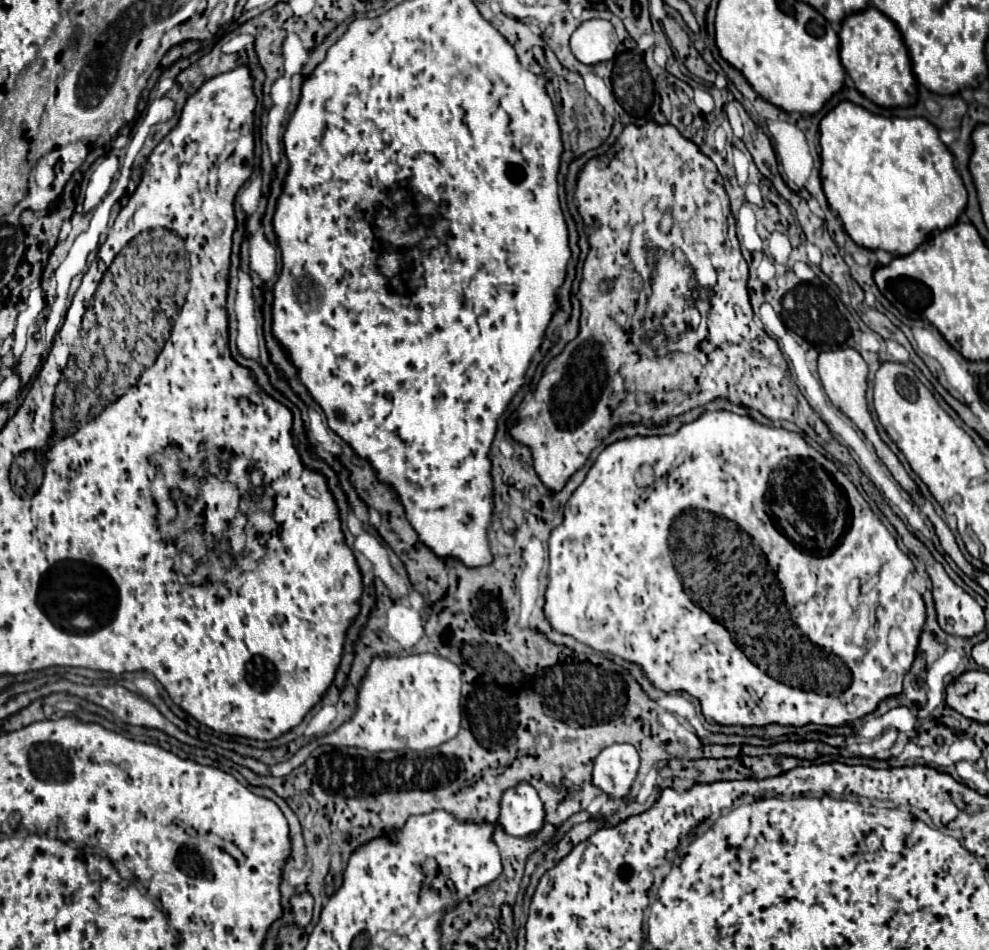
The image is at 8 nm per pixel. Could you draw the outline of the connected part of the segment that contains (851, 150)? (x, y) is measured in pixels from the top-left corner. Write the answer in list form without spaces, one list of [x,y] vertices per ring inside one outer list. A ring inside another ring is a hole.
[[[841,101],[819,123],[821,183],[831,209],[837,211],[847,235],[861,247],[883,249],[891,255],[907,255],[925,237],[951,227],[967,205],[967,191],[955,171],[953,155],[941,143],[937,127],[923,117],[883,117]]]

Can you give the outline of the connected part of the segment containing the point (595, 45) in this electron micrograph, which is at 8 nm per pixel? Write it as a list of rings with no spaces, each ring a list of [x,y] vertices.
[[[585,21],[571,35],[571,51],[585,65],[609,61],[617,51],[617,33],[613,31],[613,25],[609,21]]]

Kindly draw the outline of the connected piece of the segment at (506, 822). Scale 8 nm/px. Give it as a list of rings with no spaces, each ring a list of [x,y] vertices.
[[[519,783],[505,791],[500,807],[498,821],[507,833],[531,839],[541,831],[541,827],[537,827],[537,811],[543,811],[541,799],[529,783]]]

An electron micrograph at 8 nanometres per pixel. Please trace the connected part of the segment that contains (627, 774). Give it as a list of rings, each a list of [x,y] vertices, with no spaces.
[[[621,743],[605,747],[593,767],[593,785],[611,799],[623,799],[629,795],[631,785],[639,771],[639,755],[633,745]]]

